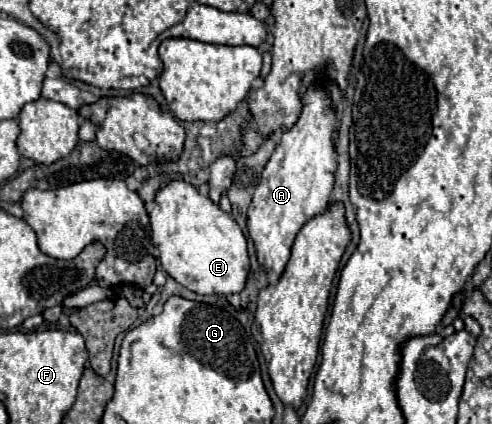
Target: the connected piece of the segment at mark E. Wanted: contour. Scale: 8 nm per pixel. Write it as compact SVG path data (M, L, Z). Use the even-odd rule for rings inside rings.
M171 180L155 192L155 208L149 214L151 242L159 250L159 262L171 278L197 294L241 292L249 274L247 240L237 222L185 180Z

